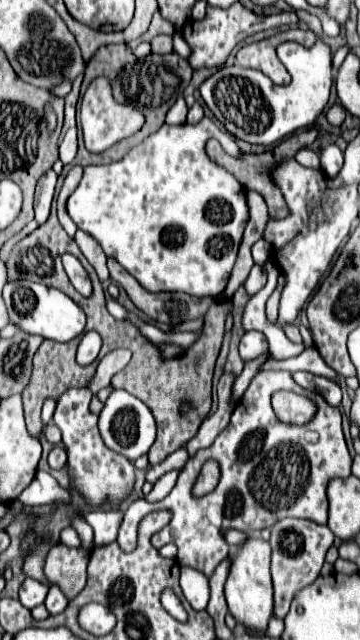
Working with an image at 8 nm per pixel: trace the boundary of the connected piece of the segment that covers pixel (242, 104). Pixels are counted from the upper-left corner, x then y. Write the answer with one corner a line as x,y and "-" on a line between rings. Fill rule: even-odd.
317,39
317,43
309,49
289,41
285,43
285,49
287,69
293,75
289,85
275,85
271,79
261,75
261,71
233,65
213,73
199,87
205,105
231,135
257,145
275,145
297,129
317,123
317,117
323,113
329,101
329,91
333,85
331,49
323,39

